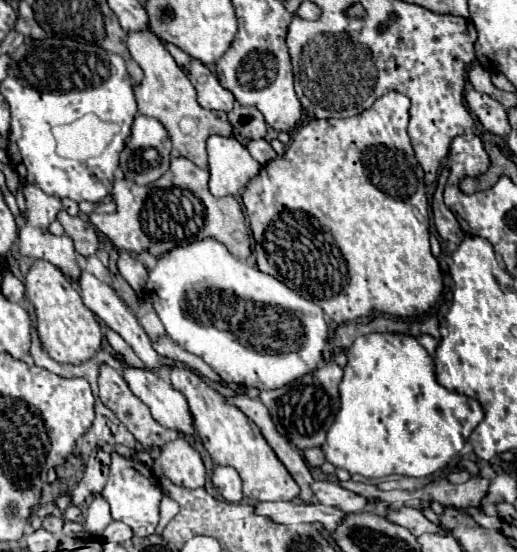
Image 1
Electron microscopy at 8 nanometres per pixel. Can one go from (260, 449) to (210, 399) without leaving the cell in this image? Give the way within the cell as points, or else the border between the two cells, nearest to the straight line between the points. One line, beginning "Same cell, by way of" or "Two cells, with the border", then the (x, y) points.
Same cell, by way of (245, 440)

